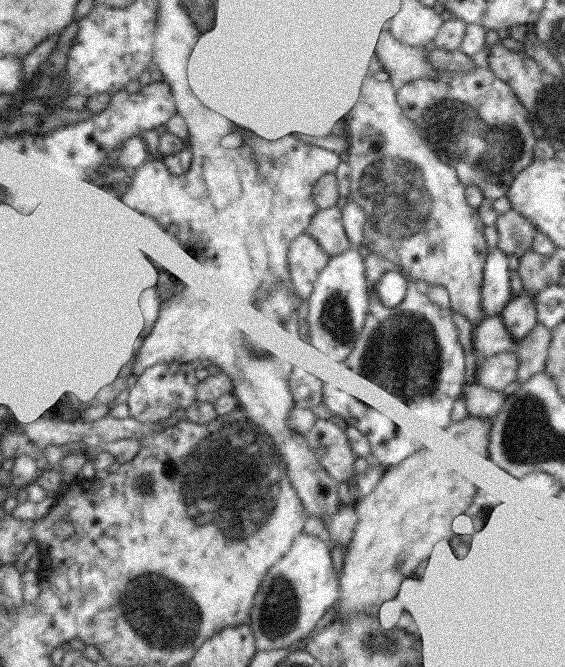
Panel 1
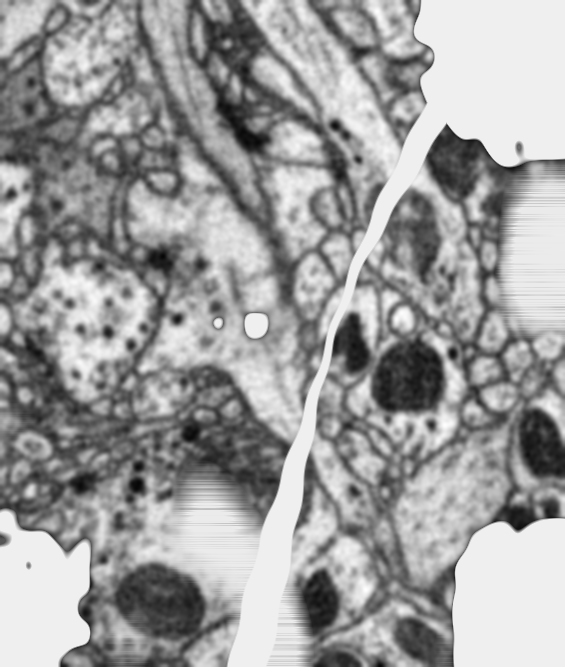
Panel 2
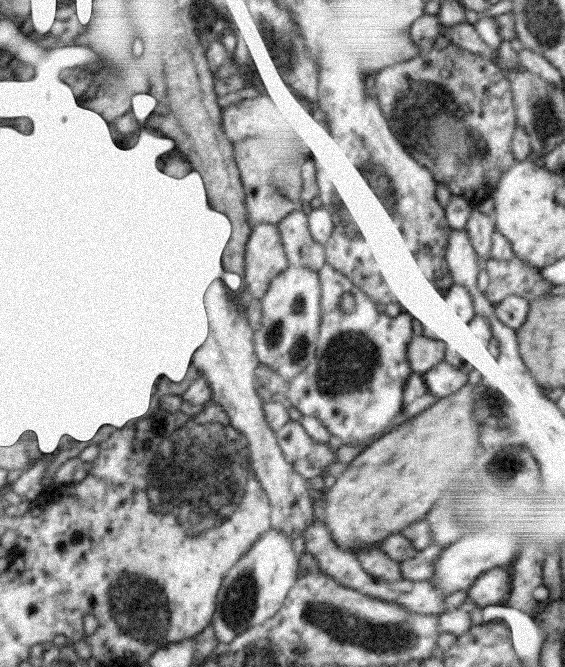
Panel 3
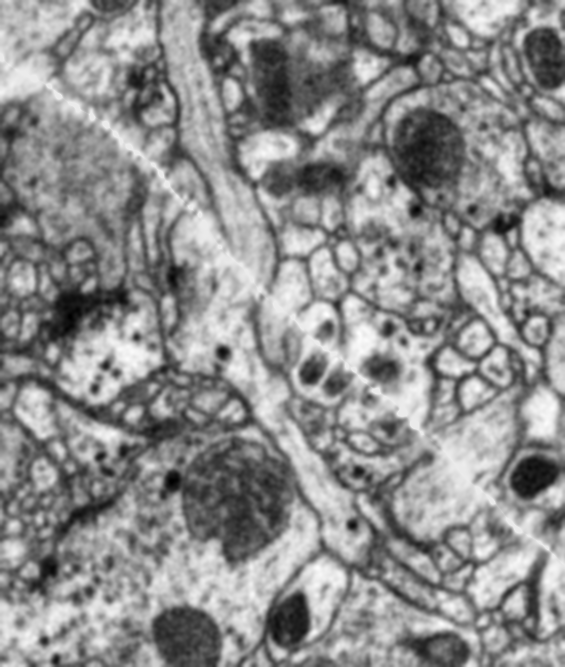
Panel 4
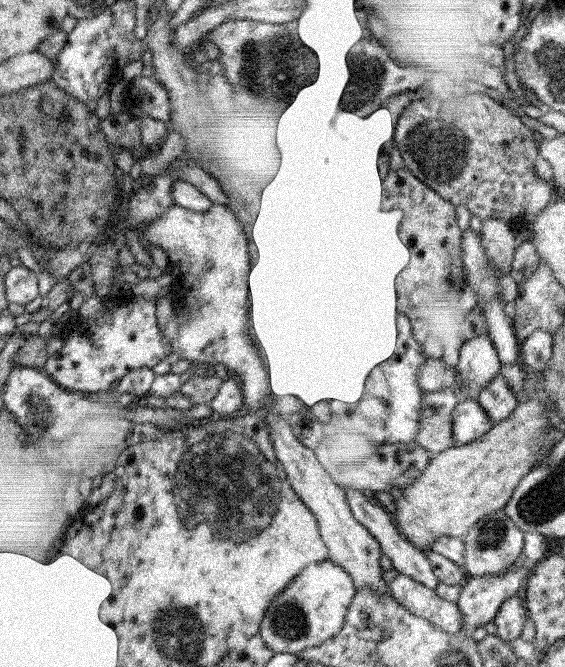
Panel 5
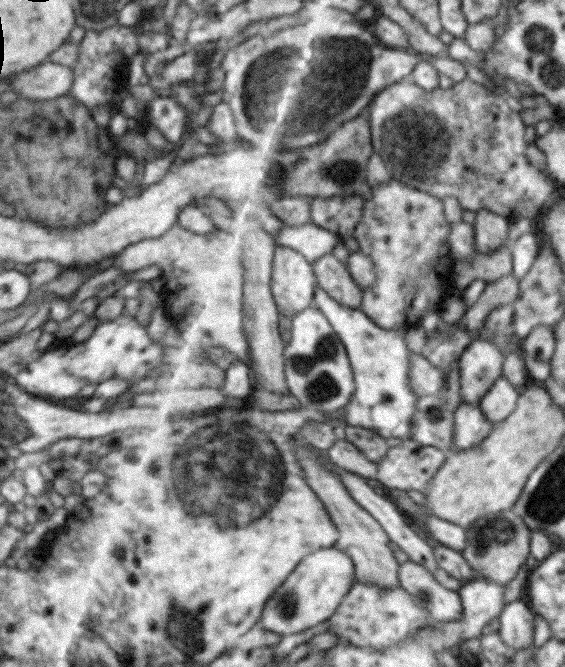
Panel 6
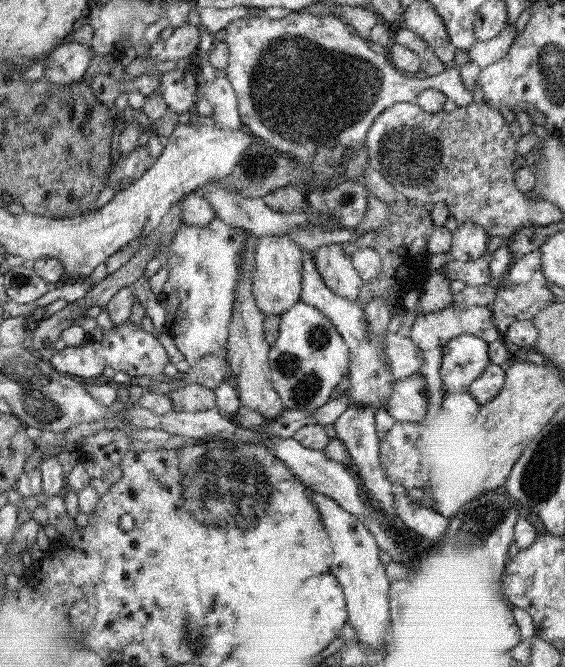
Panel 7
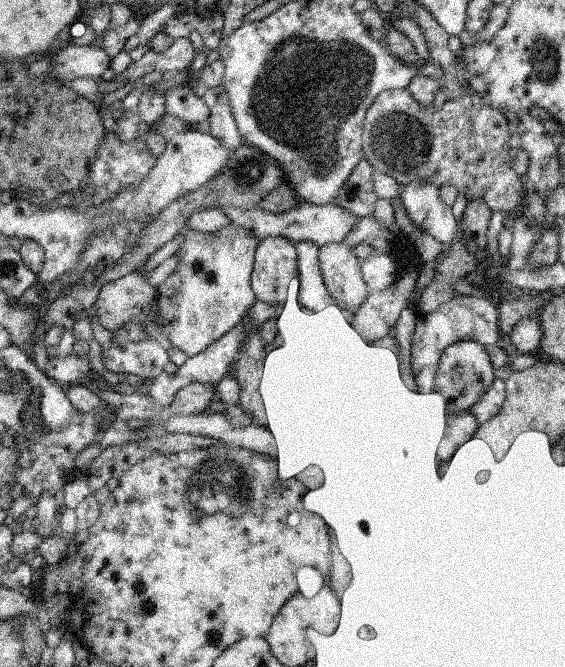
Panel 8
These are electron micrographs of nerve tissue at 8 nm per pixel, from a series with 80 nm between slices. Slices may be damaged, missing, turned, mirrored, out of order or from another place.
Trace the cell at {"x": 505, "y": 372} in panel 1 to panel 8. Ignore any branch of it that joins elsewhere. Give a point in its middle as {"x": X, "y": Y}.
{"x": 452, "y": 432}

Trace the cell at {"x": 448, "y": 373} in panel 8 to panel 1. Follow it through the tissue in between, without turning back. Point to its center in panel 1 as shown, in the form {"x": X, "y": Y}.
{"x": 496, "y": 295}

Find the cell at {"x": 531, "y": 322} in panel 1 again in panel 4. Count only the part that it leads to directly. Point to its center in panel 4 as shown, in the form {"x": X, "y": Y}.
{"x": 496, "y": 367}

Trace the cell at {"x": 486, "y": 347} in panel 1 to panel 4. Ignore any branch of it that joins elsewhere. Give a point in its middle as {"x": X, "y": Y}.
{"x": 448, "y": 362}

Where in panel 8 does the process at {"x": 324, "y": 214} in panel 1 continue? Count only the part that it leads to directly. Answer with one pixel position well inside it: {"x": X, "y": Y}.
{"x": 342, "y": 274}

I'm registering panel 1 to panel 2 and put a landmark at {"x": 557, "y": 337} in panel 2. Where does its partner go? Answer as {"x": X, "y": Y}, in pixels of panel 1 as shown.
{"x": 555, "y": 295}

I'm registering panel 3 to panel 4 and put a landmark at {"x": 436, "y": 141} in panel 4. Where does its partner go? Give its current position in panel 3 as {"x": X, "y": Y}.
{"x": 424, "y": 108}

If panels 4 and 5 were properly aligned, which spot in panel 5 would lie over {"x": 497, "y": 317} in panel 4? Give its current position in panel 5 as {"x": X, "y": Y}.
{"x": 504, "y": 332}

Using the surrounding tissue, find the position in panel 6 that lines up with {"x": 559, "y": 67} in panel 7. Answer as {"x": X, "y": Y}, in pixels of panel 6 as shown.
{"x": 547, "y": 50}

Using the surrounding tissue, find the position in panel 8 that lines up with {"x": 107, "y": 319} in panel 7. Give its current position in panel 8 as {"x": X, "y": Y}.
{"x": 103, "y": 316}

